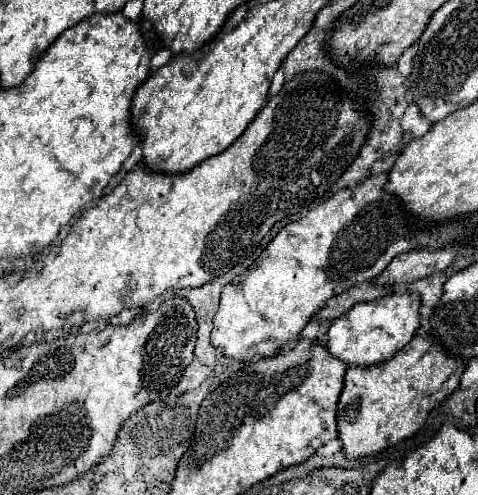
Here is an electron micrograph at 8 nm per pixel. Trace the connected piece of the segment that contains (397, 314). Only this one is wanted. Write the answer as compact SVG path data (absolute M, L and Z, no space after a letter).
M390 293L374 303L362 303L334 319L328 329L326 349L332 357L344 361L346 365L372 367L394 357L420 327L420 295L418 293Z

